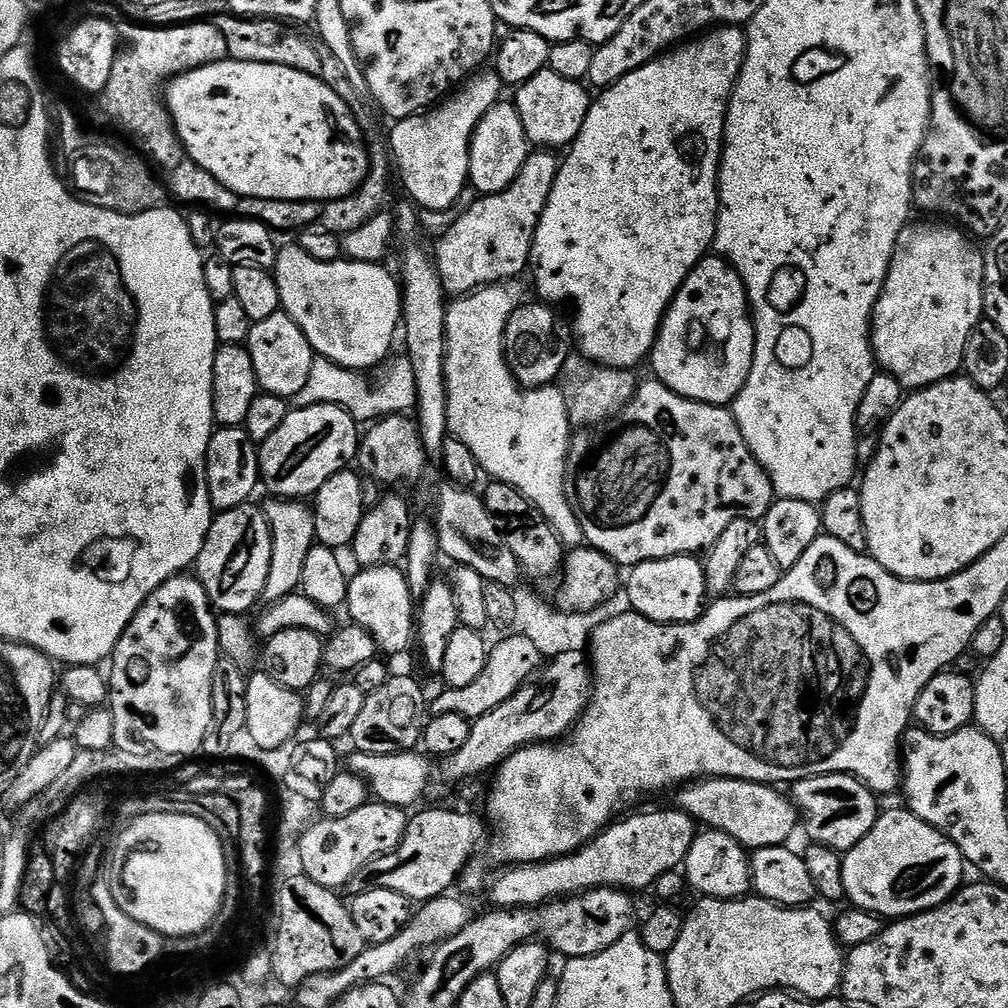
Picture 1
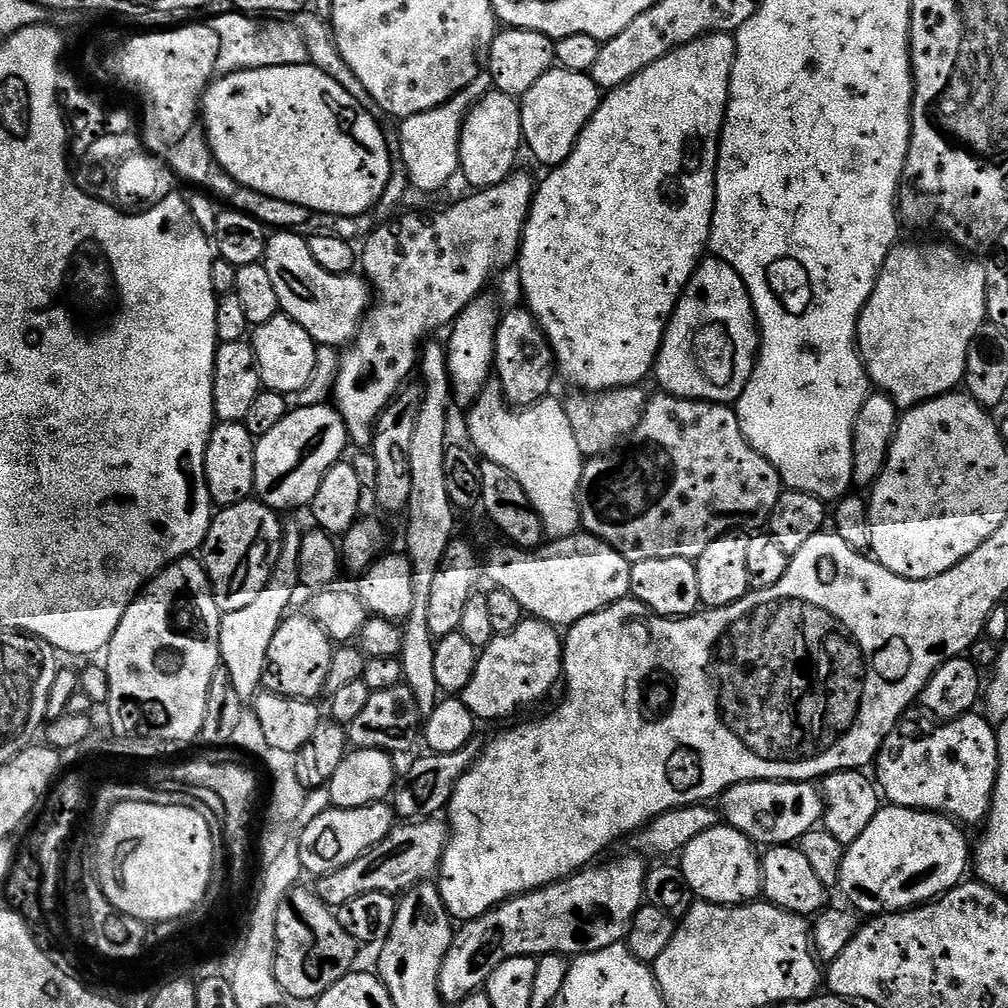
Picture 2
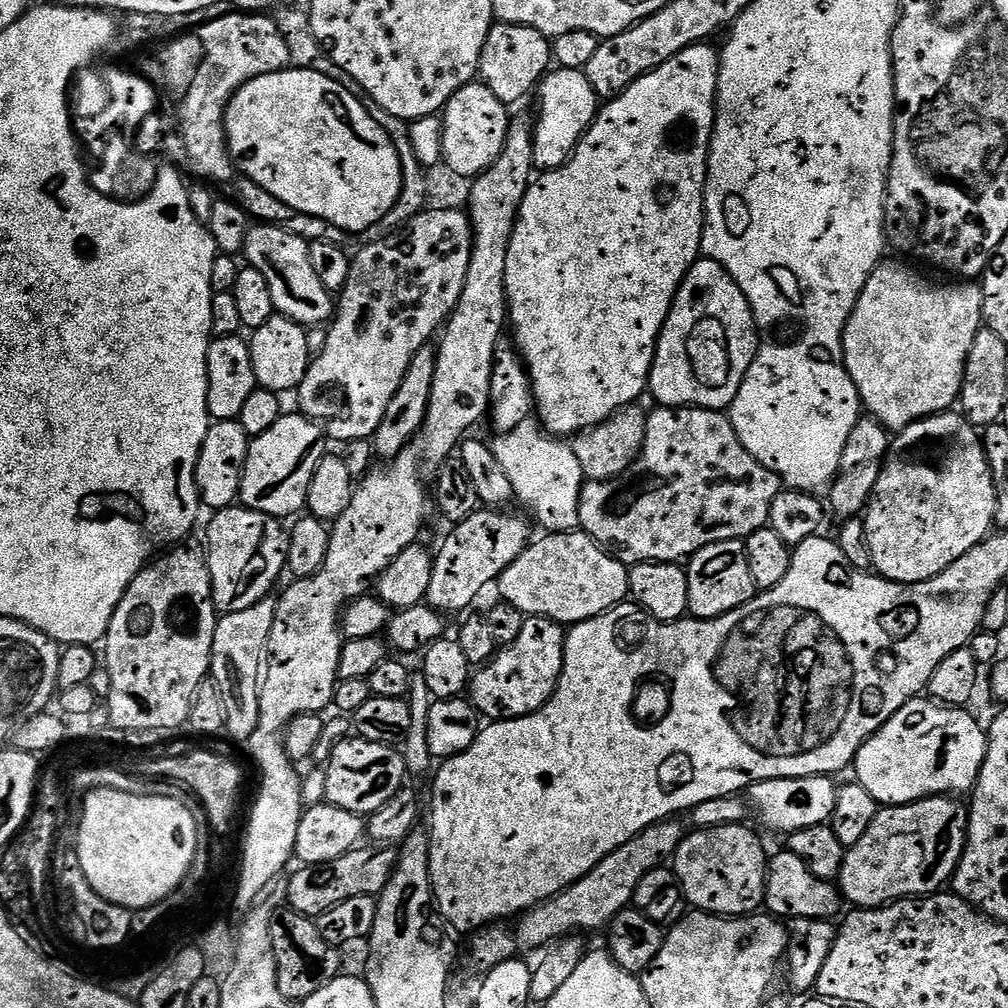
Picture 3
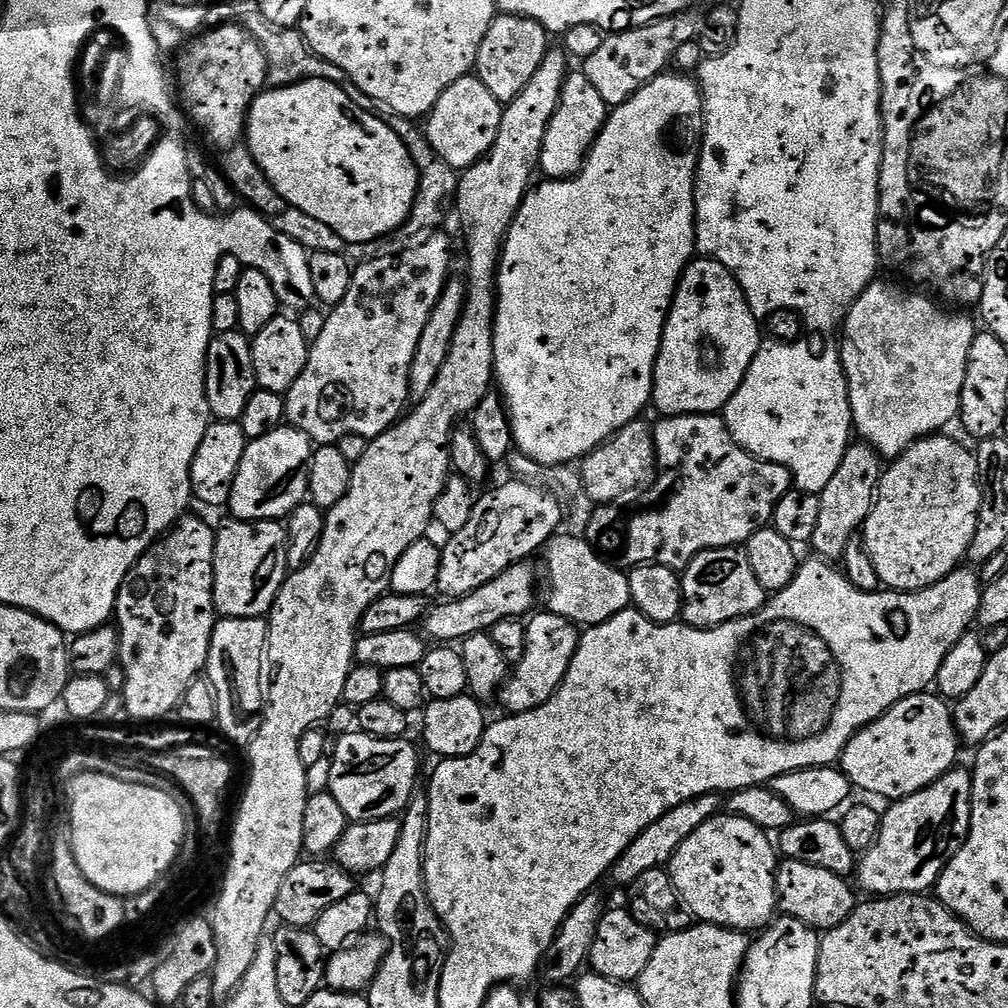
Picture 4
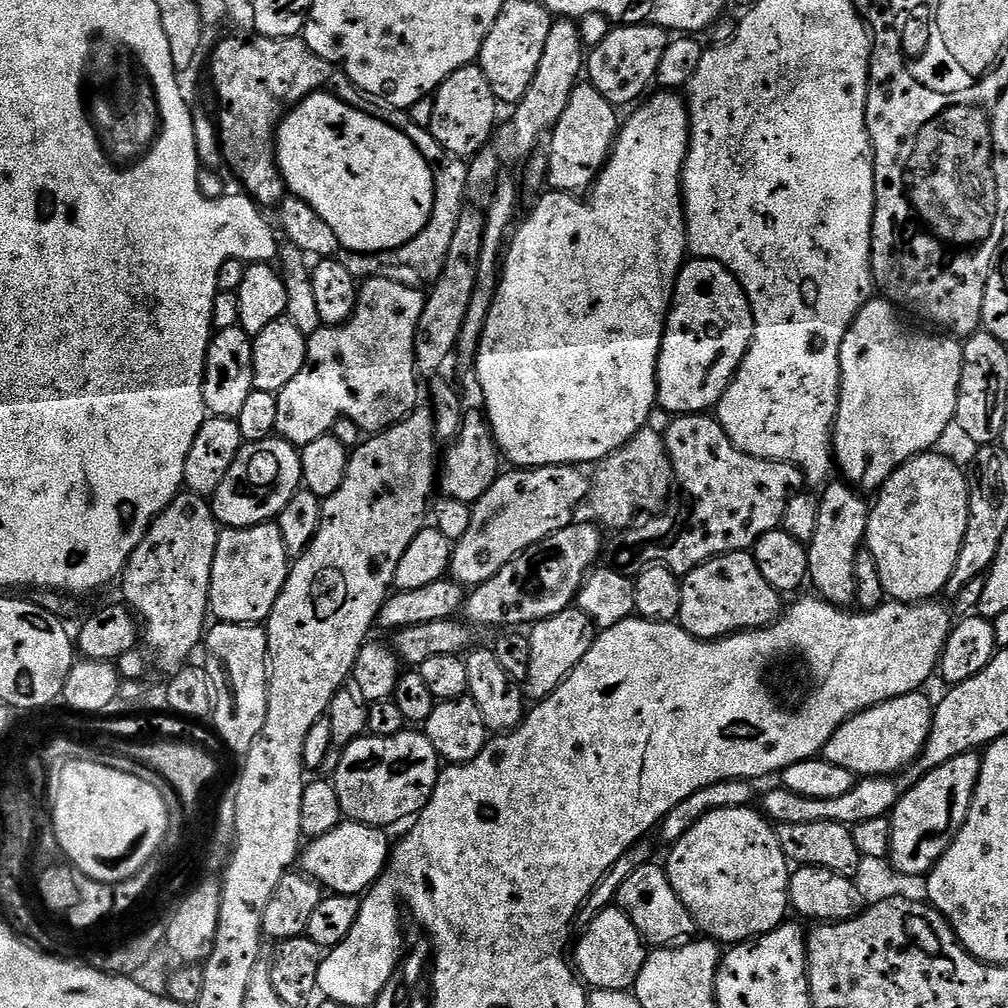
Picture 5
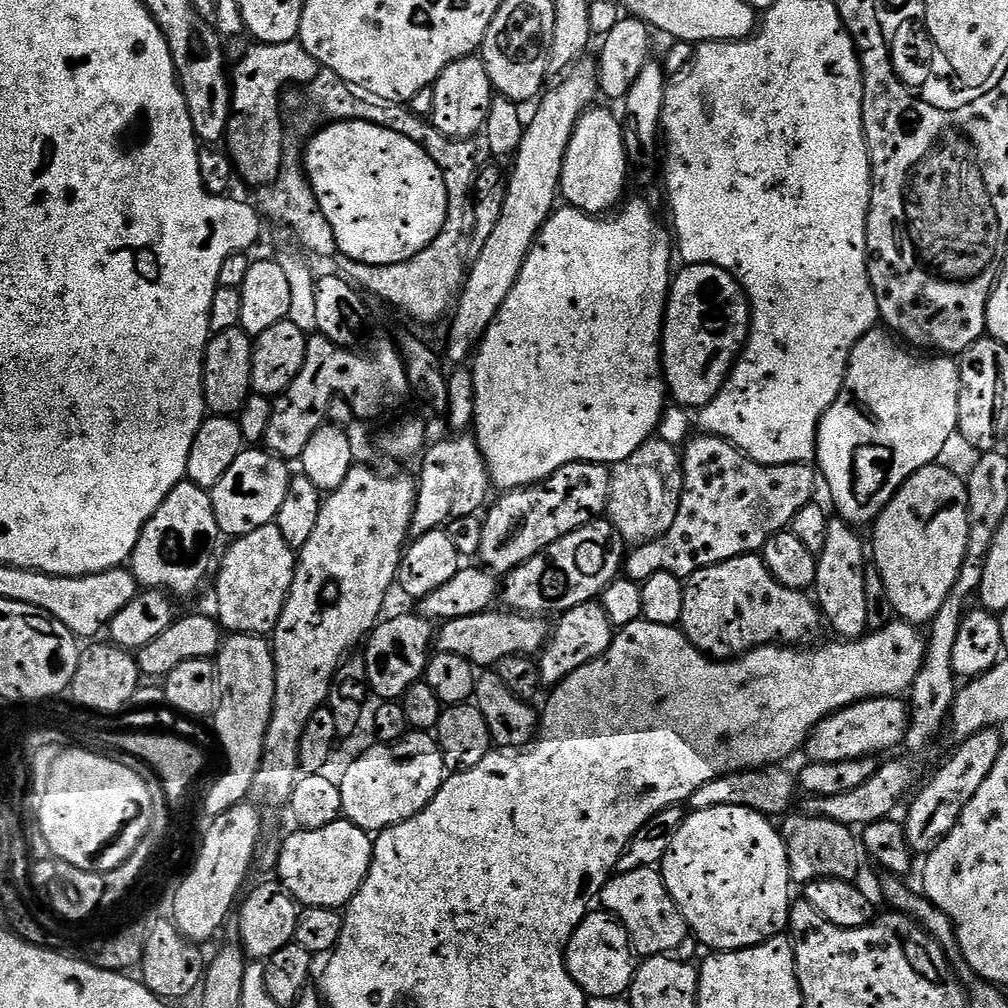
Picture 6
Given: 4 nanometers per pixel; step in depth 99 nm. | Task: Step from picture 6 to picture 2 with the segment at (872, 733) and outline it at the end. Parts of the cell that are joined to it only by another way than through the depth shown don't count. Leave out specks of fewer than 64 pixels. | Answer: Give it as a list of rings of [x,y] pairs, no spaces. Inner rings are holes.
[[[969,714],[957,720],[937,723],[932,726],[936,728],[930,729],[929,732],[920,732],[917,736],[903,730],[890,733],[882,742],[874,761],[874,780],[883,799],[897,808],[919,808],[925,812],[939,812],[964,826],[983,825],[992,805],[998,774],[998,742],[997,729],[993,725],[991,728],[982,717],[976,715]]]

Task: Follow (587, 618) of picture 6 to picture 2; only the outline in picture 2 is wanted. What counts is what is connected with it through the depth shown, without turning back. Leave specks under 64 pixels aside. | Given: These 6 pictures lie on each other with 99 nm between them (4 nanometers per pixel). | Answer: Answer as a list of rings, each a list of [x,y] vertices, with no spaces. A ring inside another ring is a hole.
[[[525,618],[518,630],[510,630],[510,634],[495,635],[486,647],[479,649],[476,657],[474,678],[466,682],[462,699],[466,710],[476,716],[477,721],[508,720],[515,712],[544,700],[552,692],[552,687],[561,683],[564,674],[564,645],[562,636],[553,625],[535,618]]]

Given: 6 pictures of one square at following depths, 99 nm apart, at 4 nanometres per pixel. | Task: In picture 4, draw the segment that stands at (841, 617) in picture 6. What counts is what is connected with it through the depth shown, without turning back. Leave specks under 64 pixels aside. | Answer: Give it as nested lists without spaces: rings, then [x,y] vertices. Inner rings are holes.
[[[863,442],[849,443],[844,451],[842,462],[834,473],[834,478],[826,486],[826,490],[818,493],[820,505],[818,506],[818,526],[814,530],[814,538],[810,541],[817,557],[829,562],[841,559],[846,550],[846,542],[863,529],[872,506],[876,502],[876,490],[882,475],[882,457],[871,444]]]

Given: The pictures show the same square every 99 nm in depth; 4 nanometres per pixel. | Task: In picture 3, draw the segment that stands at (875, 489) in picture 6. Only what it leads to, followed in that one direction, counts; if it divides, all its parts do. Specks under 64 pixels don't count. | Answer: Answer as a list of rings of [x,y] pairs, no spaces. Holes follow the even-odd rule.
[[[887,262],[877,264],[844,327],[844,365],[858,390],[867,415],[881,420],[885,428],[899,434],[906,426],[919,420],[925,420],[927,416],[936,416],[939,412],[949,411],[959,401],[966,358],[970,354],[970,346],[974,346],[974,338],[980,333],[983,318],[984,293],[979,283],[956,282],[953,288],[943,288],[940,284],[931,284],[926,277],[919,276],[914,269],[907,268],[904,264],[887,264]]]

